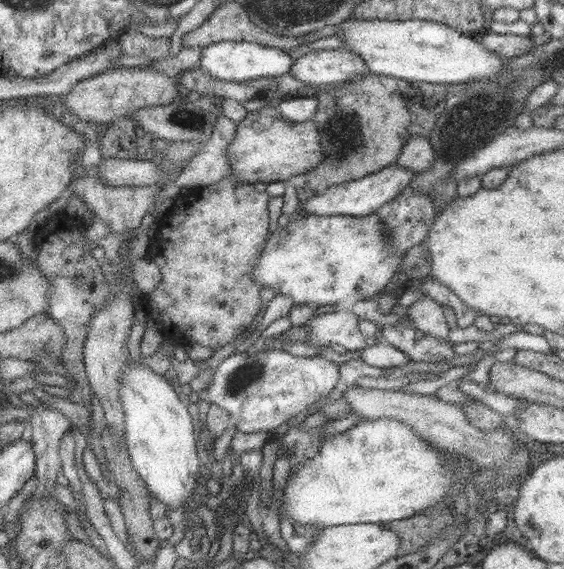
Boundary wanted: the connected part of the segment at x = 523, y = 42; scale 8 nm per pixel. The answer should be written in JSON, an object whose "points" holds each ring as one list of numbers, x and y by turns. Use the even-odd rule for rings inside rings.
{"points":[[487,30,477,35,477,39,488,51,493,51,503,59,530,53,536,47,530,38,531,36,500,35]]}

